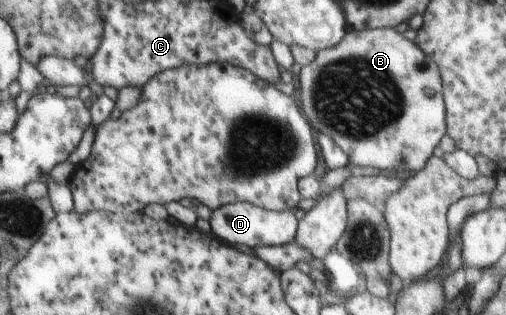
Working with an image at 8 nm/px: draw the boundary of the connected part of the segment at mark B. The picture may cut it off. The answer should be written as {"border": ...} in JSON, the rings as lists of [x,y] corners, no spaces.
{"border":[[[350,28],[342,37],[342,40],[335,47],[327,48],[316,52],[314,60],[308,65],[302,65],[300,70],[300,94],[302,102],[302,110],[306,114],[306,120],[316,128],[319,133],[330,136],[348,157],[348,164],[352,166],[372,166],[380,170],[409,170],[410,172],[419,171],[424,168],[428,159],[434,154],[434,148],[440,144],[442,136],[447,133],[445,121],[445,102],[443,99],[443,88],[441,76],[438,74],[438,68],[434,61],[418,48],[414,42],[406,39],[402,33],[396,29],[364,29],[357,31]]]}

